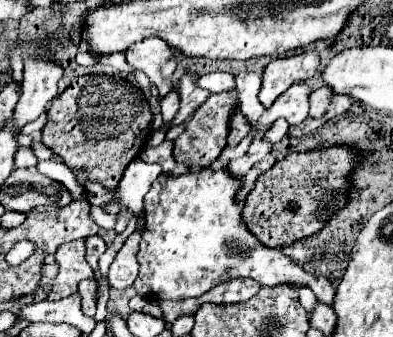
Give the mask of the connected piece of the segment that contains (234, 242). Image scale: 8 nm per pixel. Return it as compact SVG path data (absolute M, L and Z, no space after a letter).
M192 167L190 173L170 177L162 173L148 195L144 197L144 211L146 211L146 231L140 239L140 253L138 253L138 263L140 263L140 273L138 279L134 281L134 289L138 295L144 299L188 299L188 297L200 297L208 289L212 289L218 283L238 279L238 277L250 277L260 285L278 285L278 283L288 283L288 285L308 285L318 301L324 301L332 305L334 301L334 289L330 287L330 281L326 277L314 277L300 269L292 259L288 259L280 249L268 249L260 245L260 241L246 229L246 225L240 219L240 207L236 205L236 191L240 189L242 181L232 179L226 169L214 171L210 167Z

